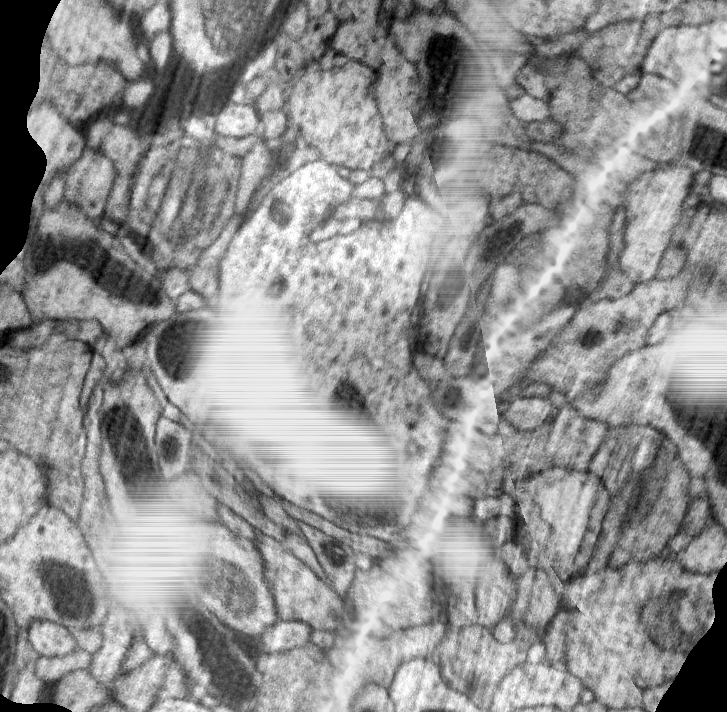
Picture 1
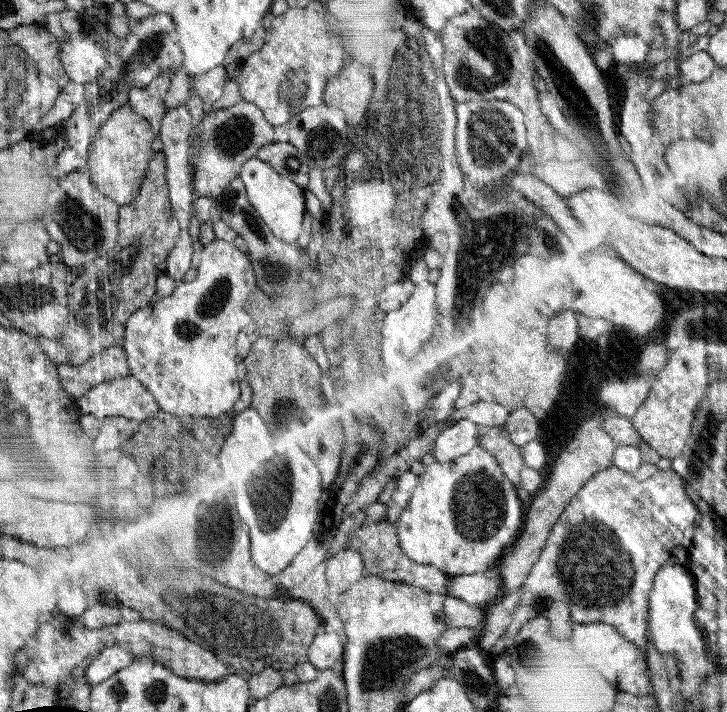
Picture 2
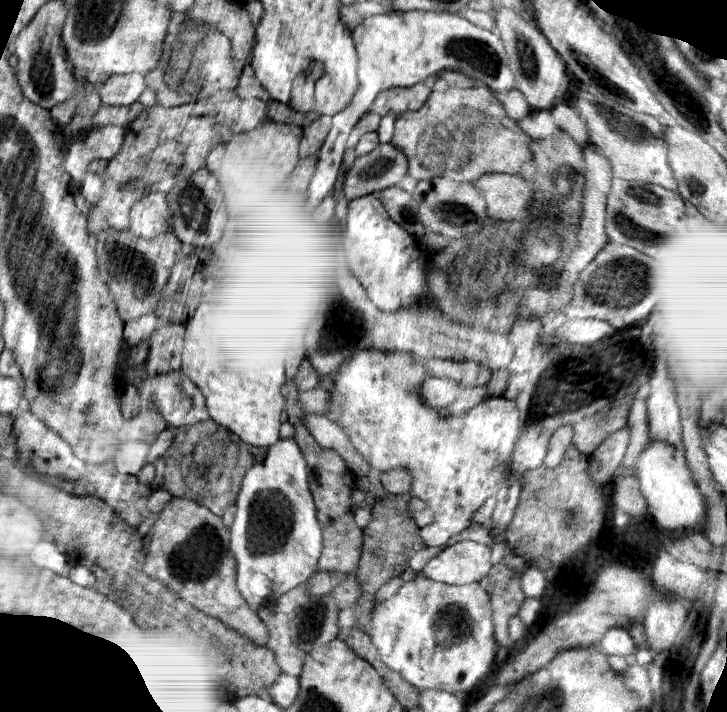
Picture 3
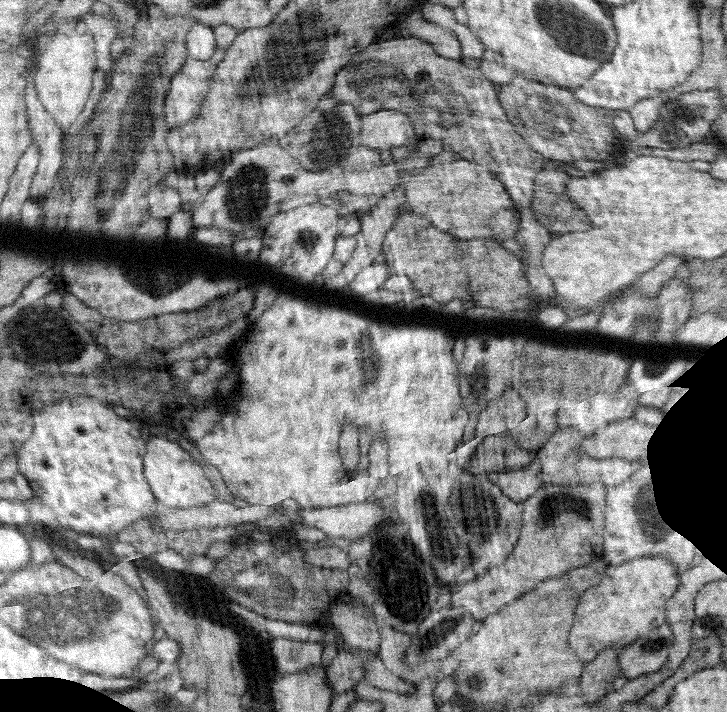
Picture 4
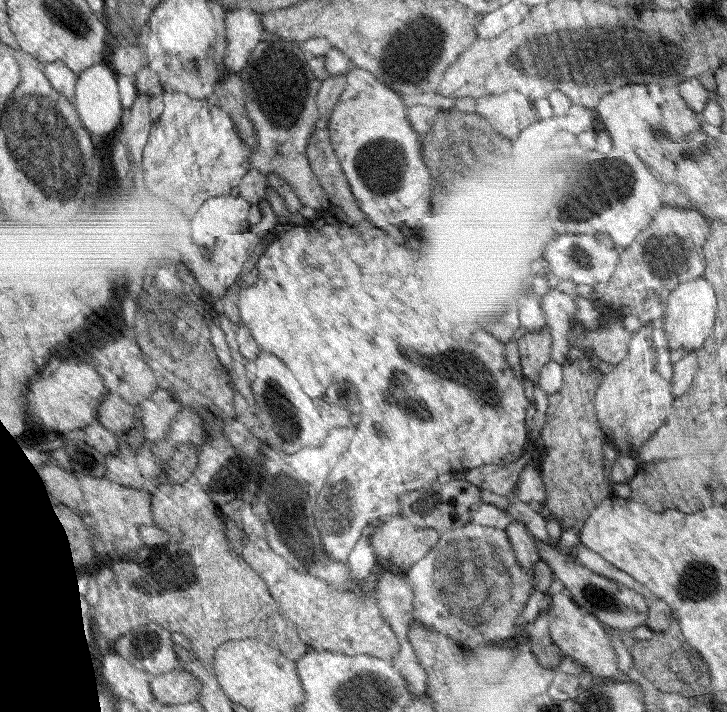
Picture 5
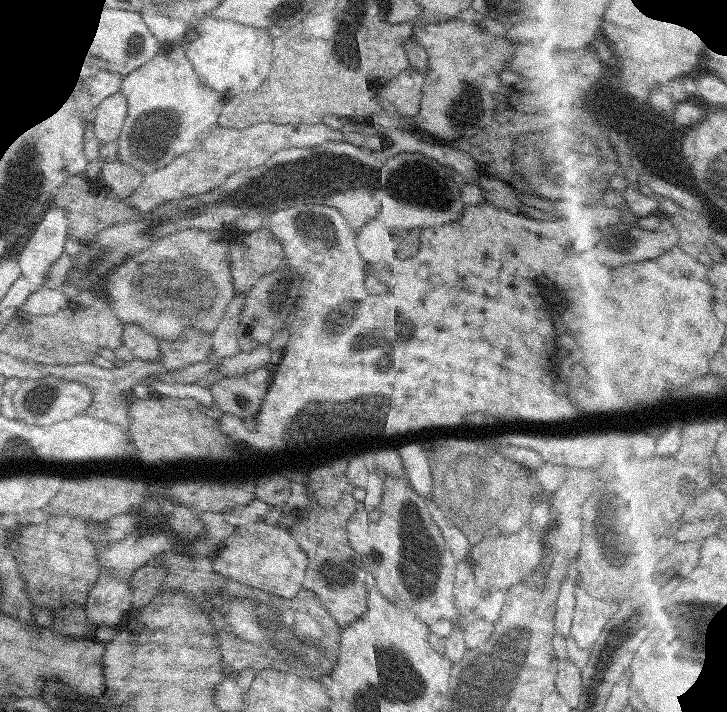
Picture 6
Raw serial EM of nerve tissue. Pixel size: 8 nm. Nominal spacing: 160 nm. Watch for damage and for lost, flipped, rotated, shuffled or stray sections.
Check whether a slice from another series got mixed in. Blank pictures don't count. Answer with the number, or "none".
none

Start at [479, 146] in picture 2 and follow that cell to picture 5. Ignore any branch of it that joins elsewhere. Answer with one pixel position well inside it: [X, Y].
[434, 392]

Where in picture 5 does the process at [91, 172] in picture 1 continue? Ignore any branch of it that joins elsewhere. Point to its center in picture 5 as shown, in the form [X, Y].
[117, 417]

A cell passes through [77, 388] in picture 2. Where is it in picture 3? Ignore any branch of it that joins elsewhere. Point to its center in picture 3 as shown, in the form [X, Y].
[167, 348]

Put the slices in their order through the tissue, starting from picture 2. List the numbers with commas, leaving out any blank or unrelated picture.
2, 3, 4, 5, 6, 1

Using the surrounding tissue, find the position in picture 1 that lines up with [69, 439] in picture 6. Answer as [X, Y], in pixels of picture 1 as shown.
[400, 692]

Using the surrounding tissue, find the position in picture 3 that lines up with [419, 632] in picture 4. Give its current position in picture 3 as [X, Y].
[668, 364]

